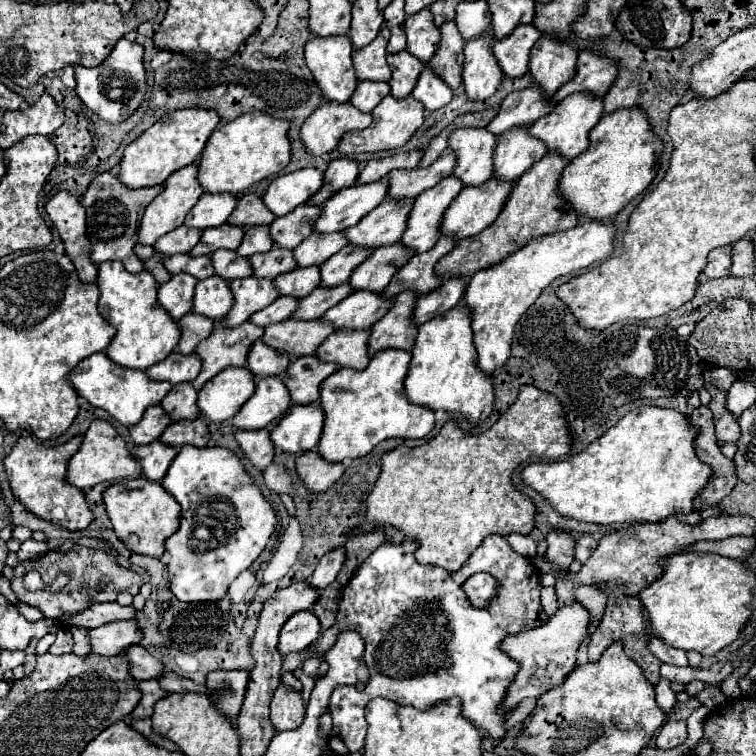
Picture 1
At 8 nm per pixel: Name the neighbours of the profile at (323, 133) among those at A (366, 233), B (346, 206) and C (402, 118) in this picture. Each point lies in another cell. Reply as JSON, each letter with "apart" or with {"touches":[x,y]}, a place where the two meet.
{"A":"apart","B":"apart","C":{"touches":[356,130]}}

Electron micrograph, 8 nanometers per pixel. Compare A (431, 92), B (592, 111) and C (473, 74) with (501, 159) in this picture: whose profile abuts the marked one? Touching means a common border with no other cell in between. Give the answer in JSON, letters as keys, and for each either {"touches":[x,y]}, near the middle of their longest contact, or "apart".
{"A":"apart","B":{"touches":[537,139]},"C":"apart"}

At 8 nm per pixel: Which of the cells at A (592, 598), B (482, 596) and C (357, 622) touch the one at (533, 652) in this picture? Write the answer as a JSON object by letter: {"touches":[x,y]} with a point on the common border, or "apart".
{"A":{"touches":[583,606]},"B":"apart","C":{"touches":[513,659]}}

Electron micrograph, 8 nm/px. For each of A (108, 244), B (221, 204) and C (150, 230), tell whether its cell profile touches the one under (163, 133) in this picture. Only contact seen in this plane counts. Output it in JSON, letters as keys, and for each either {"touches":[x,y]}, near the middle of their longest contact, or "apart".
{"A":{"touches":[135,188]},"B":"apart","C":{"touches":[178,169]}}

